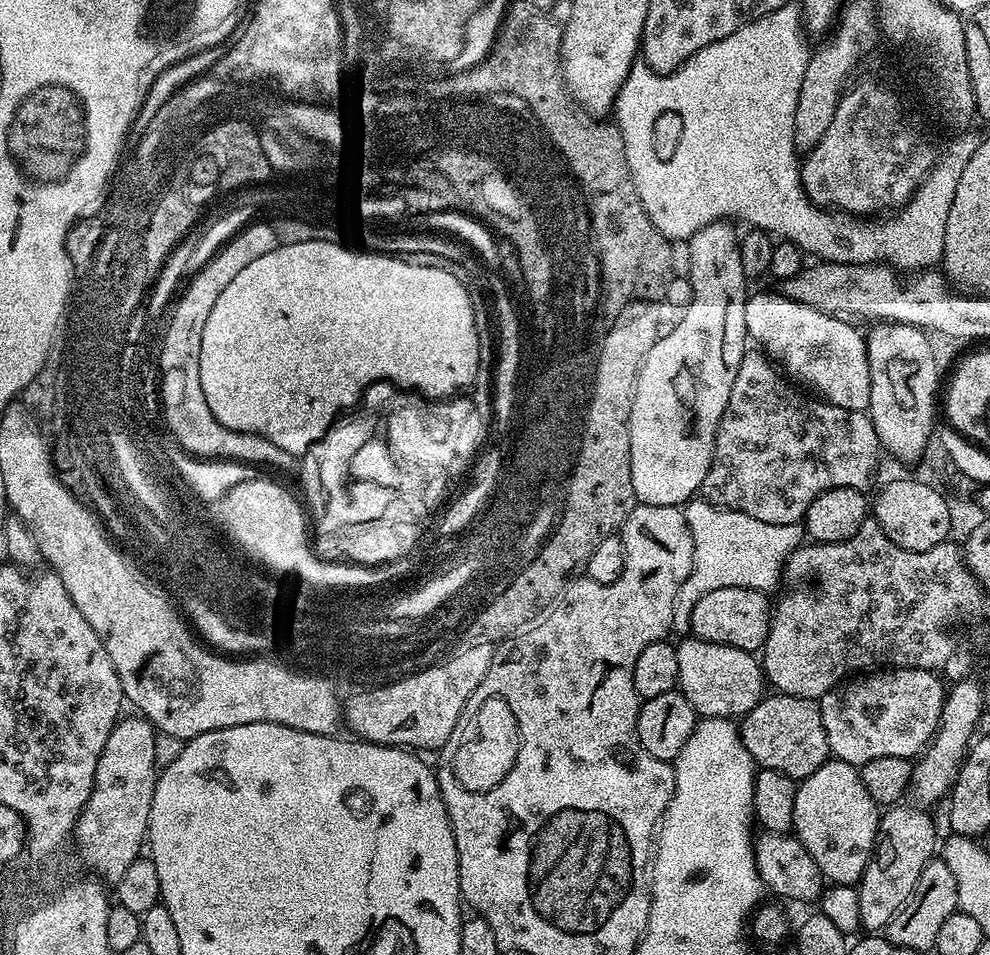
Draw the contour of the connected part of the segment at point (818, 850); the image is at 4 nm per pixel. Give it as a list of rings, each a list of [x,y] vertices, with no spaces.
[[[830,758],[822,766],[818,766],[814,774],[810,774],[796,785],[792,823],[794,835],[802,842],[802,846],[806,846],[806,850],[810,850],[810,858],[818,862],[818,870],[824,875],[825,881],[832,884],[859,885],[862,874],[872,857],[881,815],[881,809],[874,802],[874,798],[870,798],[860,777],[860,768],[855,764]]]

